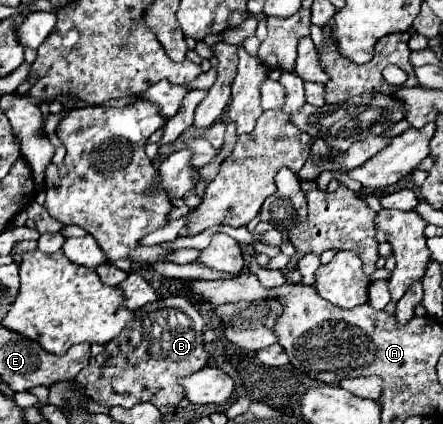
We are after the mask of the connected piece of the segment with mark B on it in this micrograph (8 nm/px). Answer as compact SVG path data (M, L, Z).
M169 296L145 304L133 322L99 356L93 356L75 380L85 386L89 398L107 408L131 408L141 402L177 404L183 398L179 380L201 370L209 358L203 346L203 316L185 296Z

